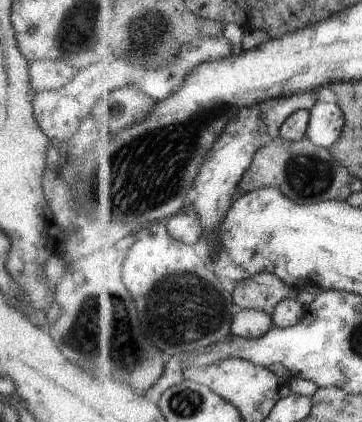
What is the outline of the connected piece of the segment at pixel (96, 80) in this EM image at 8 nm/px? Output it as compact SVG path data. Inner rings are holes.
M200 37L181 48L176 62L171 67L163 67L157 71L145 69L123 59L111 60L109 64L103 61L87 65L77 70L71 80L59 88L34 94L30 103L35 124L48 138L49 144L59 148L77 130L78 124L90 114L92 103L98 96L108 97L114 90L136 86L155 101L165 101L183 87L188 75L195 68L218 59L230 58L231 54L231 44L224 37L221 39Z

